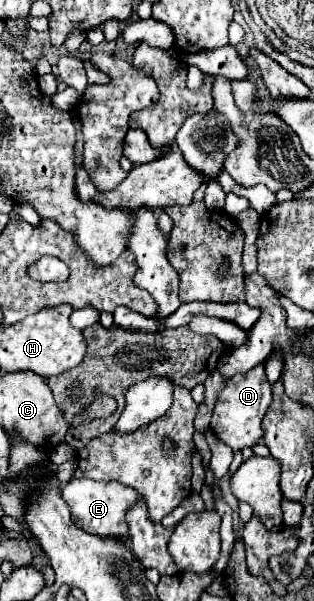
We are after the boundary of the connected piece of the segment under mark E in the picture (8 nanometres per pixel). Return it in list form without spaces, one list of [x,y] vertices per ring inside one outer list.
[[[72,479],[64,485],[62,499],[70,507],[72,521],[76,521],[80,529],[100,535],[100,537],[110,535],[110,537],[128,539],[128,527],[124,521],[124,513],[136,499],[140,499],[140,495],[134,489],[122,485],[120,481],[104,483],[104,481],[92,481],[92,479]]]

